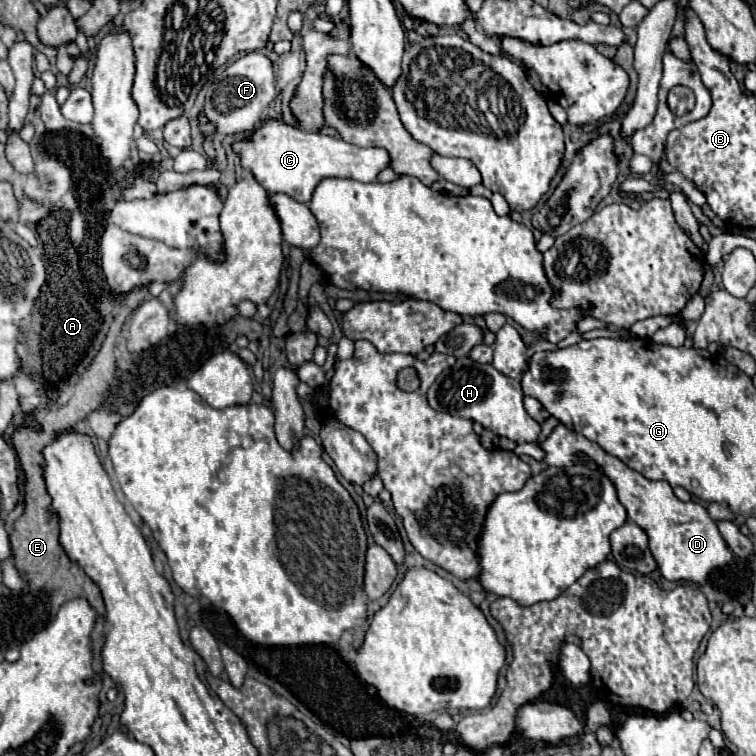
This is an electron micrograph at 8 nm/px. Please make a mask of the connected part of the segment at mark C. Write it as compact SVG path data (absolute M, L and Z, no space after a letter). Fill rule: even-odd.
M268 118L264 120L258 128L254 128L250 132L248 138L236 140L232 142L232 150L236 152L236 156L240 158L240 166L246 170L252 170L254 178L258 180L258 184L268 190L270 194L274 192L282 192L288 194L290 198L298 200L298 202L310 202L314 186L326 178L326 176L338 176L338 178L352 178L358 182L374 182L376 174L388 166L390 156L386 154L386 150L382 148L360 148L354 144L348 144L336 136L324 136L320 132L304 132L292 124L286 124L284 120L278 118Z

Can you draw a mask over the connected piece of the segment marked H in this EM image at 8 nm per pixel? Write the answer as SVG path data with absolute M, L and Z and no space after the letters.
M460 358L452 368L446 368L436 376L434 384L428 388L428 404L436 412L446 412L472 422L482 424L482 428L506 436L516 444L536 442L540 436L540 426L534 422L522 404L522 388L518 380L506 378L492 364L478 364L470 358Z

